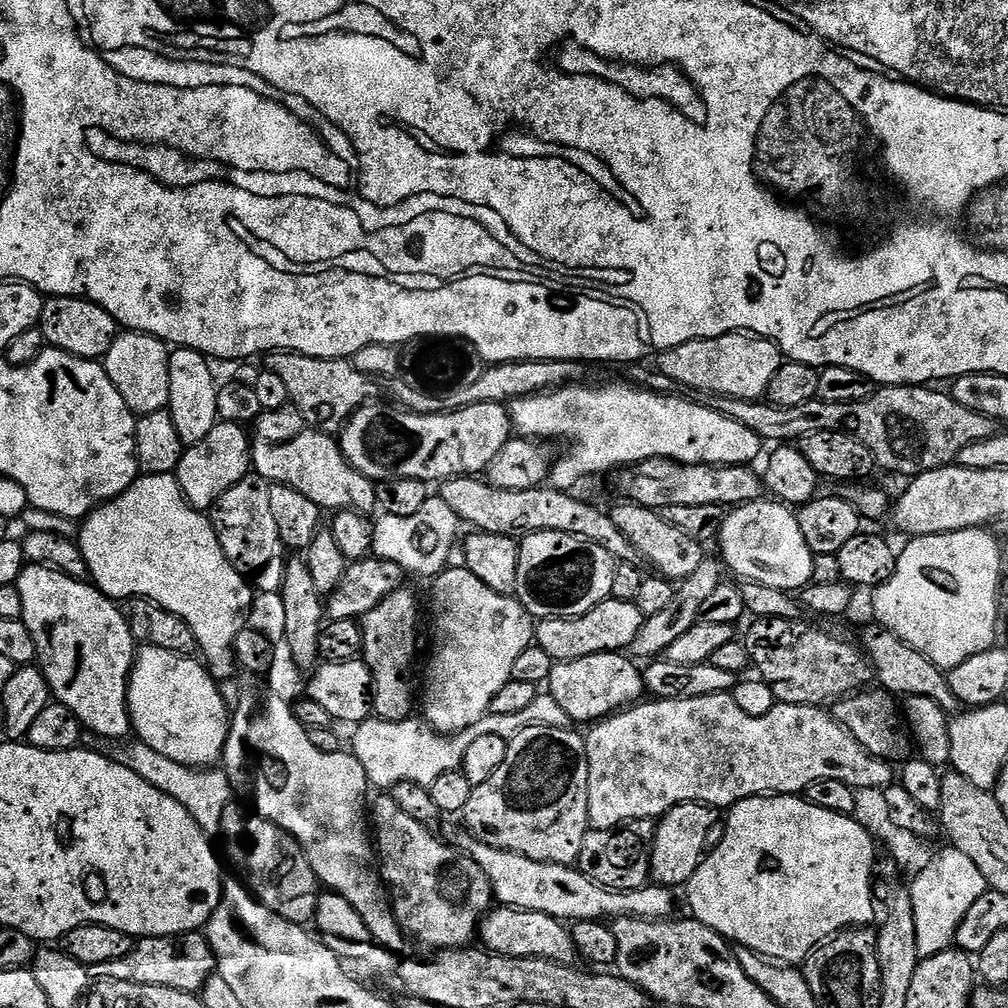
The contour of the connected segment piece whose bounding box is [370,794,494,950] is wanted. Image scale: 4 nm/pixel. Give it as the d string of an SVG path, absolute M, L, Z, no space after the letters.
M380 794L377 800L375 797L370 824L376 827L374 851L380 874L405 933L431 950L469 947L475 941L472 939L480 919L494 905L492 887L486 874L482 874L482 866L459 847L451 848L446 841L439 840L429 825L414 822L391 794Z

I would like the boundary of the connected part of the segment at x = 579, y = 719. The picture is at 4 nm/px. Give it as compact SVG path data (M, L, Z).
M603 652L590 654L590 658L578 658L574 662L553 663L546 692L566 710L572 722L592 726L633 707L643 697L640 695L645 695L646 689L644 673L635 659L624 652Z

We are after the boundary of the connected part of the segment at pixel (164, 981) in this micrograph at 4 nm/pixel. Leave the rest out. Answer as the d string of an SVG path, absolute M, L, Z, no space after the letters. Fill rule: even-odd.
M184 932L181 936L145 936L133 943L130 954L109 964L101 964L98 972L101 977L110 980L170 986L174 990L199 993L216 972L216 956L208 944L207 935L200 932Z

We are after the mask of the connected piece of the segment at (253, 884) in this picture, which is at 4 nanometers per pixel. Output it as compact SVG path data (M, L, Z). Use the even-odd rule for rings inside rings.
M233 802L226 806L222 814L219 835L224 836L229 862L240 871L239 879L248 891L260 903L274 910L274 914L286 918L286 922L311 925L316 918L316 903L322 888L302 846L291 839L286 830L245 808L239 802Z

